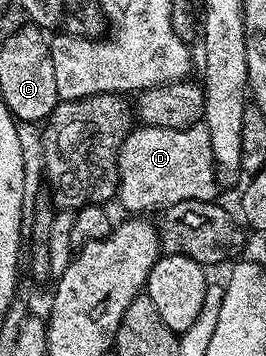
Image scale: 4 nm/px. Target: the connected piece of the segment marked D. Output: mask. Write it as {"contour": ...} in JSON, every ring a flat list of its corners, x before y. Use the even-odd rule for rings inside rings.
{"contour":[[194,124,182,130,160,130,154,126,131,129,118,152,117,170,116,197,129,212,156,211,187,200,212,202,219,193,217,173,213,171,211,140,203,124]]}

